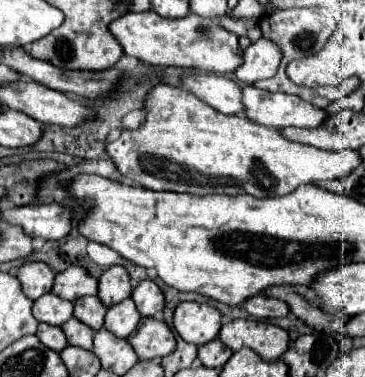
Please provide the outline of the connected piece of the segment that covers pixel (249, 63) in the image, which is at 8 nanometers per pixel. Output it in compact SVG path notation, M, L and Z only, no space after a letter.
M260 37L244 51L244 63L234 73L240 81L252 85L260 79L270 79L278 71L280 59L282 51L278 51L278 45L266 37Z

